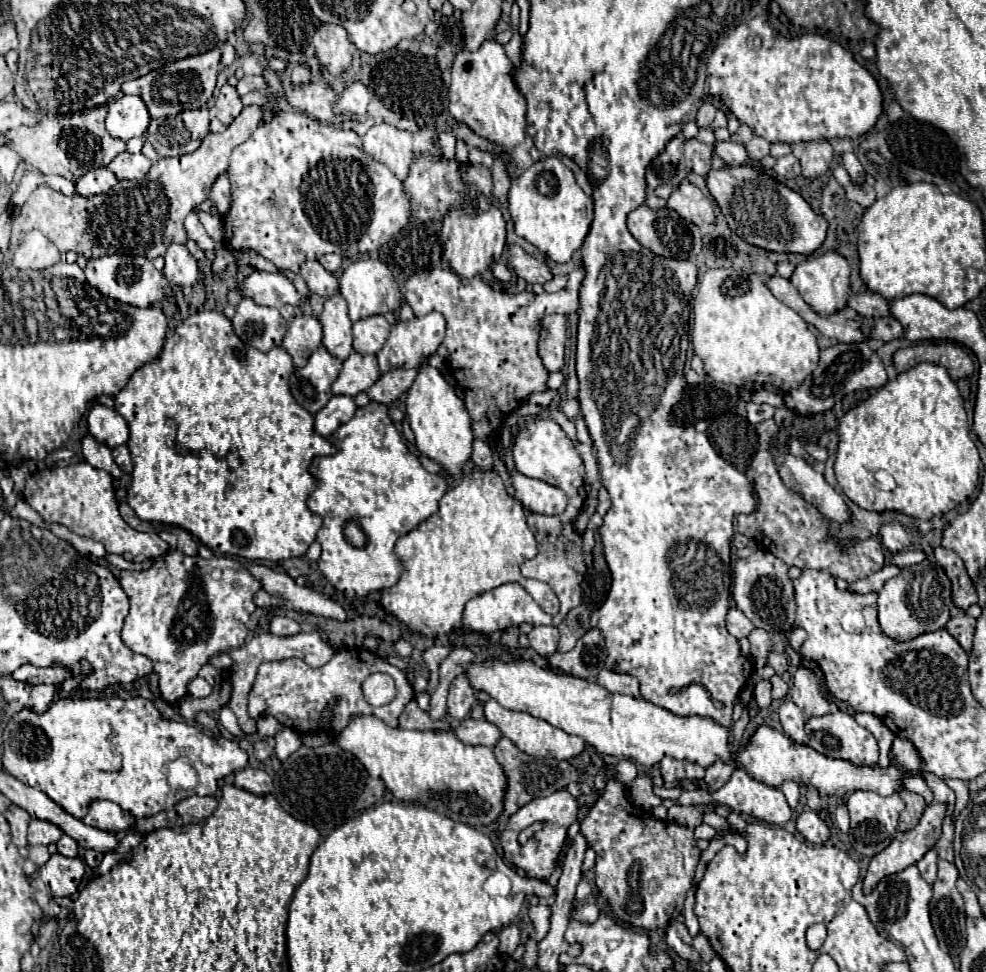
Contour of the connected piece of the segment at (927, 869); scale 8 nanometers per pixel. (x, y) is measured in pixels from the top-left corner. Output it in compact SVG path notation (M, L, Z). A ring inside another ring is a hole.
M929 849L919 861L917 861L917 867L923 875L923 879L933 885L933 881L937 879L937 851L935 849Z

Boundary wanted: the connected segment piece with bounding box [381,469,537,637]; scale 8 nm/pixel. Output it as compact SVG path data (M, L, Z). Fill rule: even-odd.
M475 469L461 483L447 491L439 501L439 513L421 521L413 531L399 537L395 555L401 561L401 577L397 585L383 591L381 605L413 631L425 637L441 637L449 631L461 631L463 607L473 597L491 591L503 583L521 581L519 565L537 553L537 543L527 527L523 507L511 499L497 471Z

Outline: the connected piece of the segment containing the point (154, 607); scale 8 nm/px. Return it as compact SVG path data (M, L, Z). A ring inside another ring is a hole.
M179 551L157 559L147 571L121 571L119 583L131 601L121 639L133 653L153 661L161 695L169 703L187 695L187 683L213 655L245 643L247 621L255 611L253 595L261 589L261 583L233 557L203 559Z

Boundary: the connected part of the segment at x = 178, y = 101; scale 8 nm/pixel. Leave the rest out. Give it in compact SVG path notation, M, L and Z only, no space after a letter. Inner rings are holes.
M211 49L211 51L207 51L203 55L195 55L195 57L185 57L181 61L169 63L157 71L151 71L139 79L125 81L121 91L127 95L139 95L145 101L149 115L153 119L177 115L187 109L201 109L201 107L205 107L207 99L213 93L215 79L219 73L219 59L221 59L219 49Z

